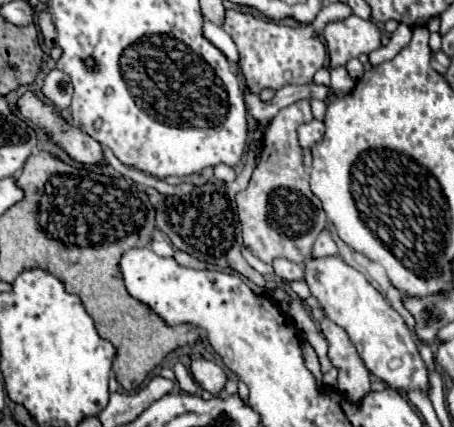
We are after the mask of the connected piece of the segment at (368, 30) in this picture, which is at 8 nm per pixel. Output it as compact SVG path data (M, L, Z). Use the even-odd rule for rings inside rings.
M348 16L338 22L328 22L322 30L328 52L332 56L330 68L344 66L350 58L370 54L380 48L380 30L374 22L362 20L358 16Z

